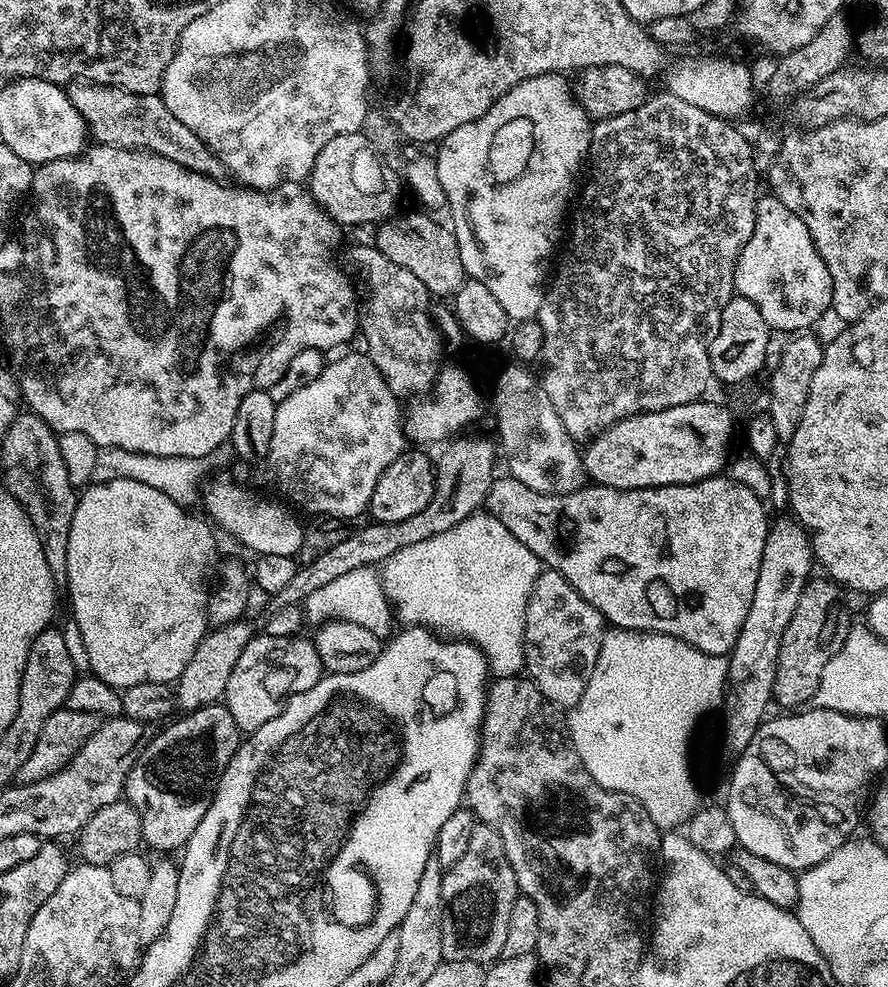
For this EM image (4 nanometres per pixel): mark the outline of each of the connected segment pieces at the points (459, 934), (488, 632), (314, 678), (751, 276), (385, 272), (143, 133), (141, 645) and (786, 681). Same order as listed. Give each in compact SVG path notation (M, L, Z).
M477 822L470 833L466 854L462 854L462 858L458 858L458 862L444 873L444 917L440 923L444 960L469 960L488 966L501 959L510 910L519 895L514 866L510 866L510 858L506 858L506 846L502 846L498 830Z
M480 510L466 517L453 529L436 534L425 541L404 546L390 555L382 563L382 581L385 598L394 609L397 621L404 626L419 626L447 634L452 638L463 638L475 644L488 660L493 677L518 676L525 671L524 627L526 626L526 606L532 593L534 582L542 570L540 559L496 516Z
M256 634L246 650L238 654L234 670L230 670L230 682L226 682L222 703L230 710L230 714L234 714L234 722L240 727L241 733L251 734L278 715L291 696L310 690L310 686L320 681L325 672L315 643L309 637L307 640L304 634Z
M771 194L761 195L756 202L756 221L754 222L754 230L750 234L750 238L740 247L740 253L736 259L736 269L734 270L734 282L732 283L735 295L742 298L750 298L750 302L754 302L754 306L758 306L758 311L762 313L762 318L766 318L769 329L780 332L788 332L787 334L796 334L801 330L808 330L815 320L820 320L832 306L832 283L830 282L830 270L826 270L826 262L822 262L822 258L818 254L818 250L814 246L814 238L810 238L810 230L806 230L806 222L802 222L802 218L798 218L798 214L794 214L794 210L789 210L786 206L782 206L782 202L778 202L778 198Z
M368 246L368 248L360 248L356 252L356 264L360 267L360 272L364 275L364 284L368 287L368 297L363 297L362 311L360 313L360 326L359 331L364 332L364 340L368 343L368 349L366 349L366 355L368 359L374 362L374 366L382 374L382 378L392 387L392 391L397 394L403 394L403 392L416 392L412 394L424 394L429 391L436 383L437 376L442 371L442 363L440 359L444 356L444 343L446 343L445 337L442 335L440 328L437 325L436 320L430 315L430 305L428 306L428 300L430 301L430 294L426 290L426 286L422 286L422 282L418 282L418 278L414 278L414 274L410 274L410 270L402 270L402 266L394 266L394 262L390 262L390 258L386 258L386 254L382 254L375 246Z
M91 82L69 83L66 91L74 110L82 114L91 139L96 144L138 148L142 152L151 152L154 156L170 158L170 162L178 162L178 166L186 166L188 170L194 170L203 176L220 178L225 175L224 163L180 119L170 114L166 102L159 95L139 96L121 88Z
M116 479L114 482L89 485L79 497L74 518L70 526L68 584L66 593L72 599L72 616L76 619L76 628L80 631L80 640L84 643L84 652L88 655L88 664L97 678L104 680L117 690L138 686L138 682L158 682L171 685L180 679L184 667L190 662L194 650L200 645L200 639L209 631L208 597L210 584L204 579L208 576L208 567L216 556L216 540L208 529L209 523L191 516L183 504L174 502L170 497L152 486L130 479Z
M831 578L816 579L809 579L802 590L802 598L798 598L790 626L786 626L782 634L782 646L778 646L772 699L784 710L799 709L815 697L818 682L822 682L822 670L826 670L826 662L838 654L842 642L846 642L850 627L848 608L840 601L841 585Z

